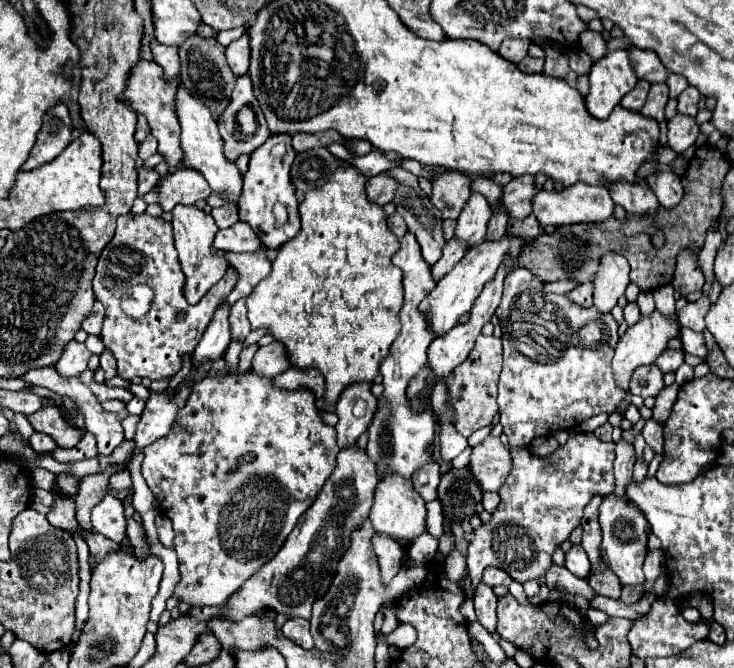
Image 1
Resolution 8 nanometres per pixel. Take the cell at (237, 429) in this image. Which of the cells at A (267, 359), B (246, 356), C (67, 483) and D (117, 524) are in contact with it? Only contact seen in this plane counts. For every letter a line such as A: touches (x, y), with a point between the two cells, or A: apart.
A: touches (260, 375)
B: touches (242, 374)
C: apart
D: apart

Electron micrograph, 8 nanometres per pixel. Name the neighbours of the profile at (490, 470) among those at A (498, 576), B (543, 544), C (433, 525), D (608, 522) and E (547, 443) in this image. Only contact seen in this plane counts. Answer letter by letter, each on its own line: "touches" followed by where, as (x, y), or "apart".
A: apart
B: touches (509, 470)
C: apart
D: apart
E: apart

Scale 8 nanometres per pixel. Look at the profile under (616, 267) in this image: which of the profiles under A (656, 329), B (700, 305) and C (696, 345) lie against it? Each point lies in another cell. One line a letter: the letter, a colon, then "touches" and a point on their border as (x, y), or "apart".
A: apart
B: apart
C: apart

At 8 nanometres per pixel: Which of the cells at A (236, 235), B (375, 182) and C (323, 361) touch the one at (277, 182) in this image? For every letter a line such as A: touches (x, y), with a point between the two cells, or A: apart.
A: touches (253, 230)
B: apart
C: touches (297, 232)

